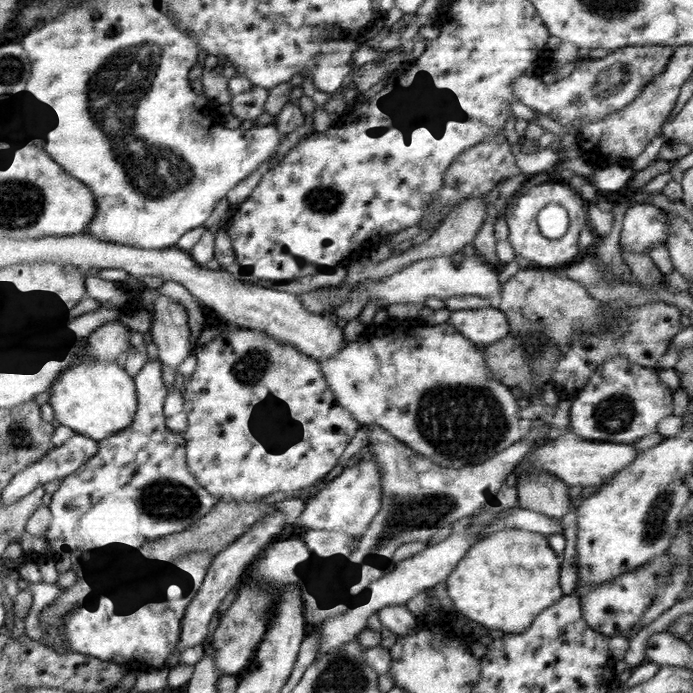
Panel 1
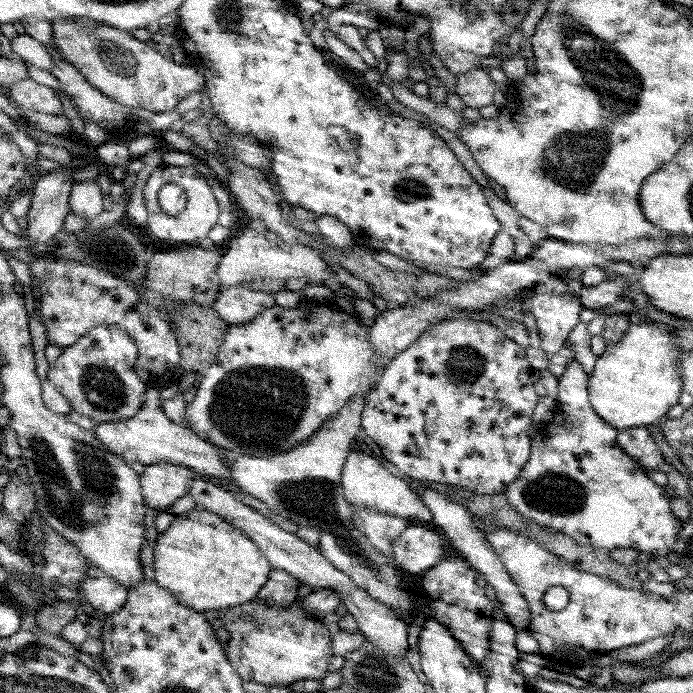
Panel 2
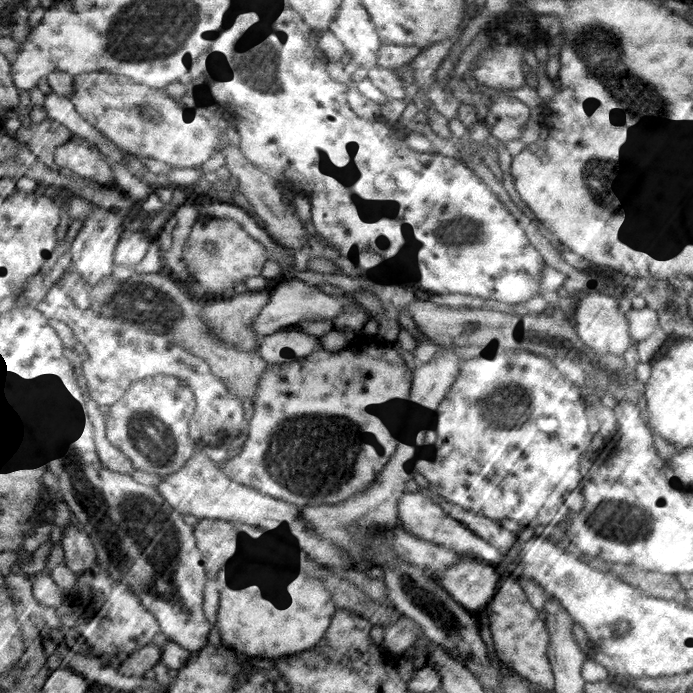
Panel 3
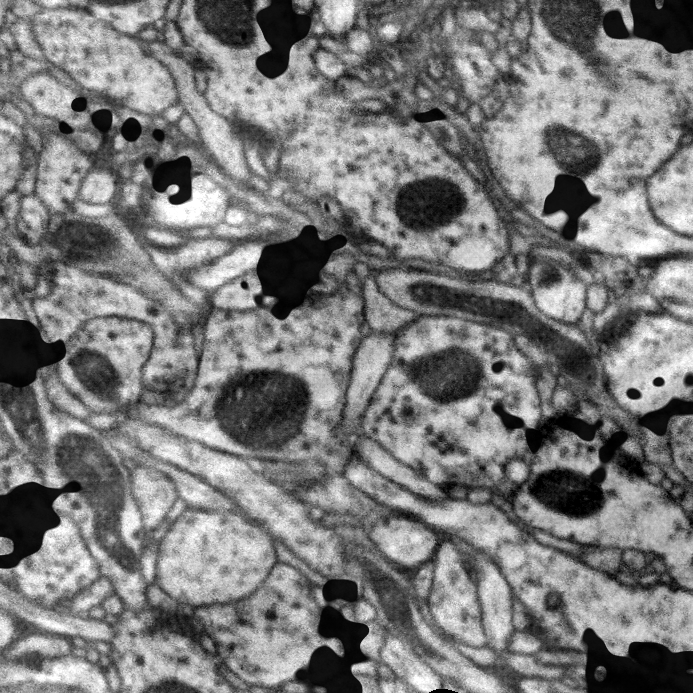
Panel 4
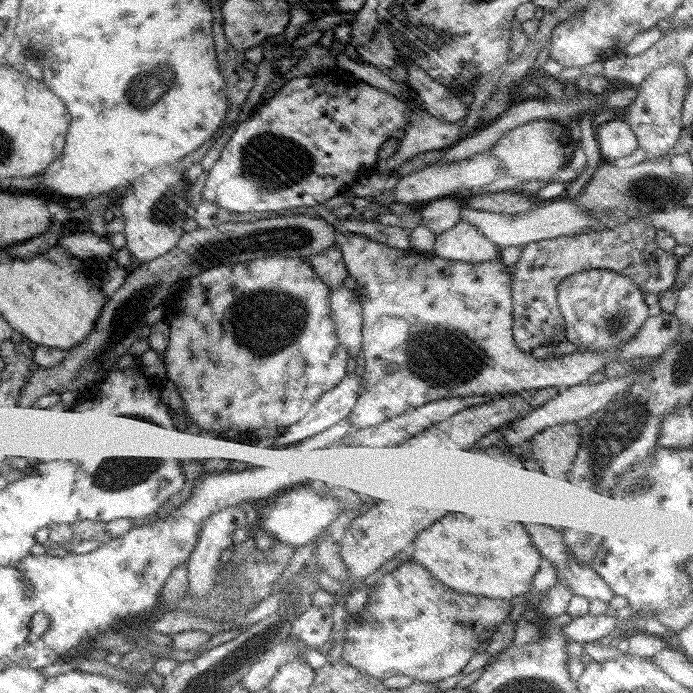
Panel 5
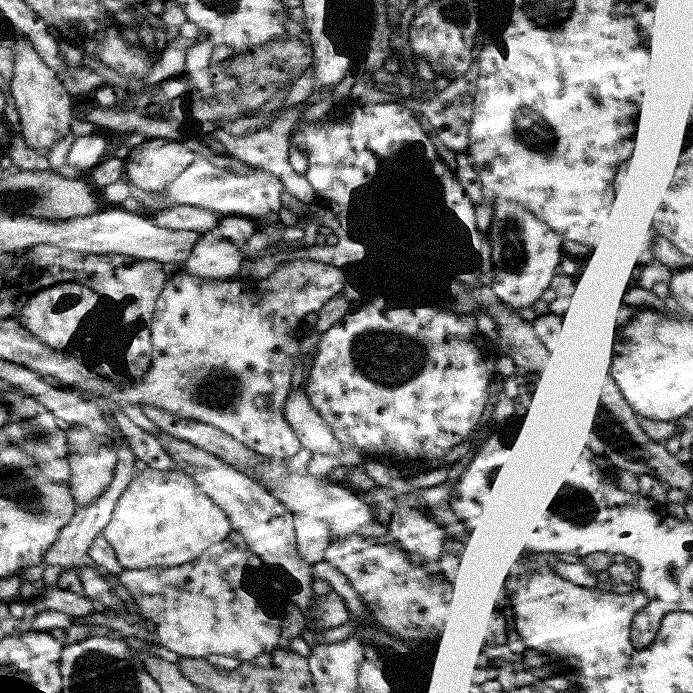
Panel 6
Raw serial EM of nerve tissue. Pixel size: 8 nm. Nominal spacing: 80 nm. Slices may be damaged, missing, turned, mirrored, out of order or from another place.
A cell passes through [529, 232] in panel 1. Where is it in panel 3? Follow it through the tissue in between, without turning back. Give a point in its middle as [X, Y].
[237, 256]

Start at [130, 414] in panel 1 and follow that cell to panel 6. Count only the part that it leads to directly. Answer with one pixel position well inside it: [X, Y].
[663, 366]

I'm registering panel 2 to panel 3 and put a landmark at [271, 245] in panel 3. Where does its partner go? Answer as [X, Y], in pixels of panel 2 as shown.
[231, 196]

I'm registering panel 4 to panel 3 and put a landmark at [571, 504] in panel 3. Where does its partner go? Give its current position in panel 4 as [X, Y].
[515, 473]

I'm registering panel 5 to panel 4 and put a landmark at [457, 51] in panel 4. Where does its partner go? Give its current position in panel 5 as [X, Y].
[261, 9]

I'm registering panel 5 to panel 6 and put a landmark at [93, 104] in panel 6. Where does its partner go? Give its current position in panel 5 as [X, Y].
[611, 90]

